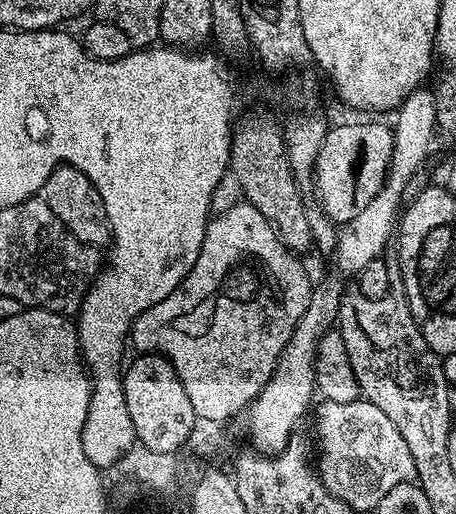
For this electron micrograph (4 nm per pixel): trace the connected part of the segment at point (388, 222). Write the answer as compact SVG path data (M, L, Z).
M420 87L408 95L393 114L392 128L394 131L394 146L392 147L392 159L388 167L388 175L376 191L376 195L356 219L352 219L347 225L338 229L338 242L332 251L334 265L342 273L357 275L368 267L370 261L381 258L382 248L387 245L393 236L400 208L403 206L403 197L406 187L413 177L419 172L418 165L422 164L430 151L430 144L436 138L437 115L435 94L429 93L429 88Z

